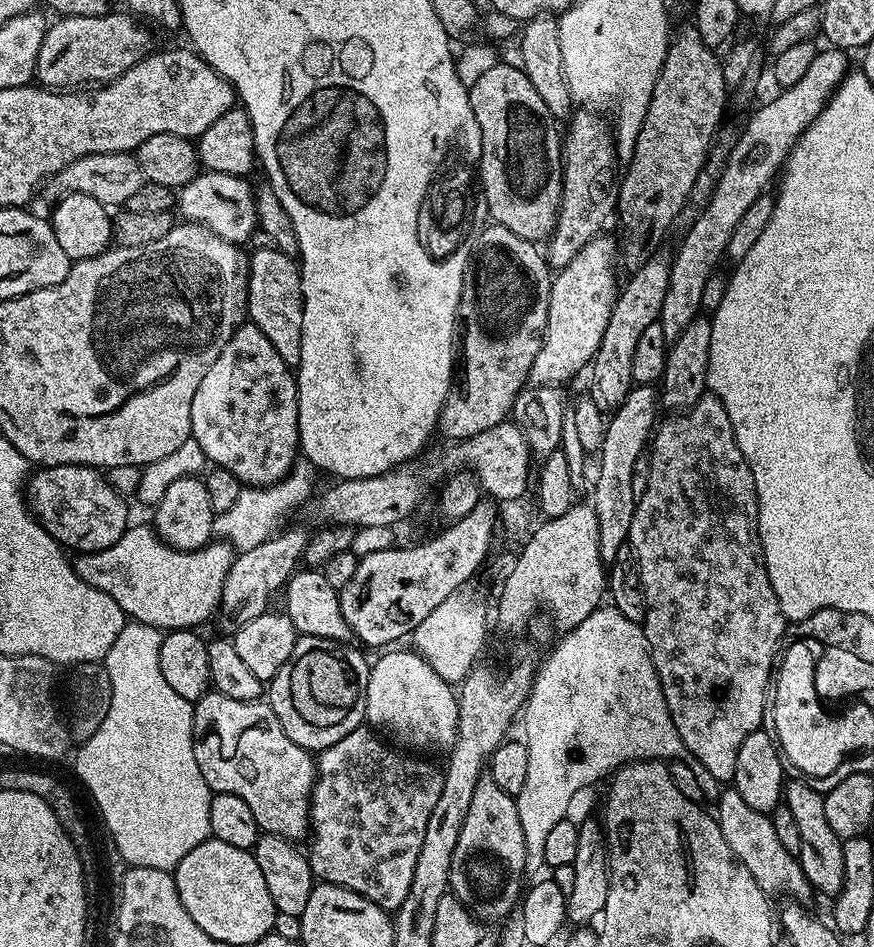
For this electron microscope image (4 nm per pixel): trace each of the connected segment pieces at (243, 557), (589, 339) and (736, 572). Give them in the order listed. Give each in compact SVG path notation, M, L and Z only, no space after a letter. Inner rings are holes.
M287 528L277 531L271 540L262 542L262 546L254 546L254 550L246 550L233 559L222 587L218 611L218 621L228 631L225 633L235 633L236 629L250 622L250 618L258 618L269 611L272 595L275 592L277 595L287 584L288 577L301 567L309 533L300 528Z
M601 234L586 242L566 267L553 275L544 341L534 358L534 366L530 366L528 384L564 386L591 365L618 295L615 268L618 268L617 237Z
M705 394L691 408L673 416L676 416L673 420L668 420L665 424L663 421L651 437L648 456L650 482L646 482L646 490L642 498L636 502L634 522L630 522L628 543L636 555L636 565L640 568L640 585L648 607L642 621L644 637L660 679L666 706L670 710L670 718L674 718L674 726L678 726L685 753L692 760L702 762L702 766L706 766L706 770L710 770L710 774L714 774L716 780L728 782L734 774L734 762L738 762L738 749L742 747L742 742L750 733L761 731L763 724L760 723L763 720L765 723L766 709L770 704L770 681L773 679L774 665L785 639L786 621L778 606L778 594L774 594L774 586L770 586L770 578L764 565L764 551L758 534L758 502L754 474L750 474L750 466L746 458L742 458L742 450L738 450L730 414L726 414L726 406L722 406L717 396Z

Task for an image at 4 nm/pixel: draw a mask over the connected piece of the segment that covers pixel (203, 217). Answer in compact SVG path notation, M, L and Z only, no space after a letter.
M201 171L186 187L178 192L178 212L185 221L203 224L223 240L240 246L244 239L253 231L257 231L256 193L253 185L243 176L222 174L221 172Z

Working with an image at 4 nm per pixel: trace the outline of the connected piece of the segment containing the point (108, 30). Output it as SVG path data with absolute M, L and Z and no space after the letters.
M112 10L106 15L63 16L56 20L44 35L36 63L37 81L50 90L70 90L84 82L105 84L117 80L154 46L150 30L124 10Z

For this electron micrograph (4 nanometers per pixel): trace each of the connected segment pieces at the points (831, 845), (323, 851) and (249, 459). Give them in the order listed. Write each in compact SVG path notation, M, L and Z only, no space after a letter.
M789 779L784 786L782 804L789 808L798 826L801 839L801 850L798 855L802 874L806 874L808 884L813 893L829 898L840 895L842 890L842 841L834 830L830 830L830 822L826 822L826 806L821 792L808 785L807 779Z
M361 726L350 730L346 738L338 738L334 746L319 753L310 813L312 845L306 848L306 855L317 881L349 888L370 898L370 902L379 908L395 910L406 902L406 894L410 894L414 866L418 866L422 838L426 838L426 825L430 823L430 814L438 803L438 797L442 795L444 773L428 761L431 759L416 754L403 756L391 748L391 743L383 744L379 738L371 727Z
M250 322L234 330L230 342L222 346L222 354L218 354L210 370L206 370L194 394L194 402L190 402L190 426L191 439L202 446L202 454L206 454L208 464L225 468L240 480L241 485L265 488L277 484L295 466L300 452L296 374L282 354L274 350L270 338Z

